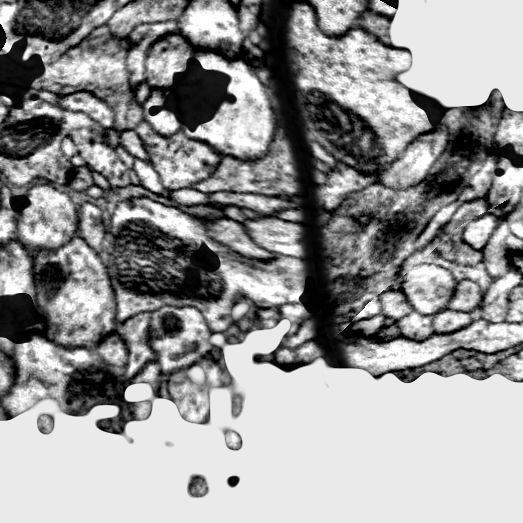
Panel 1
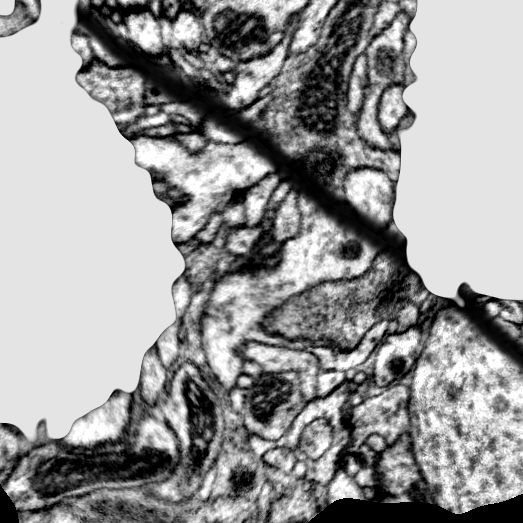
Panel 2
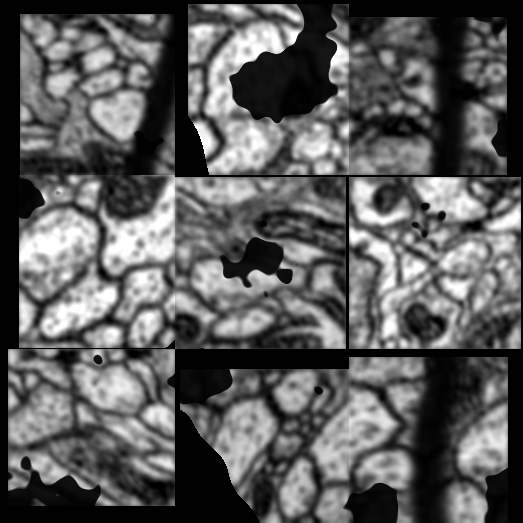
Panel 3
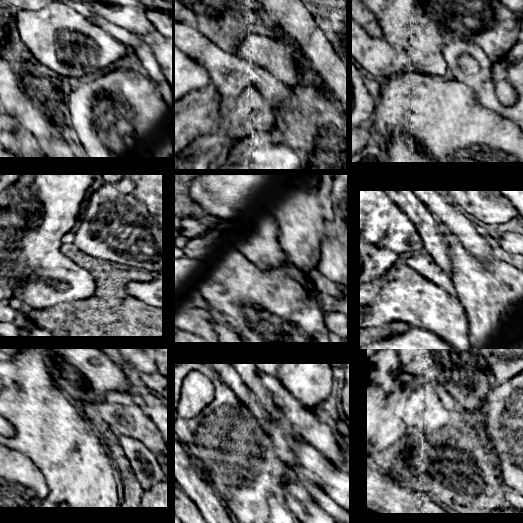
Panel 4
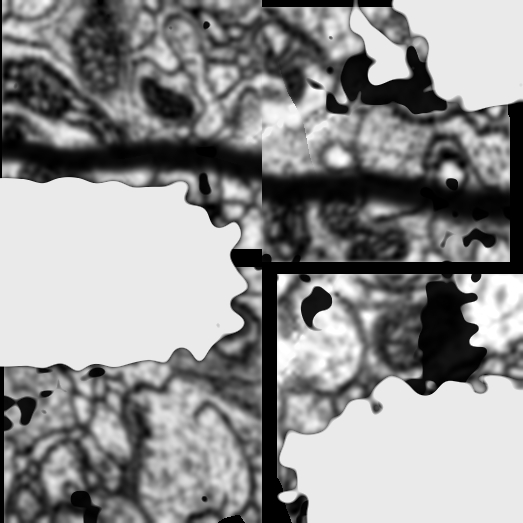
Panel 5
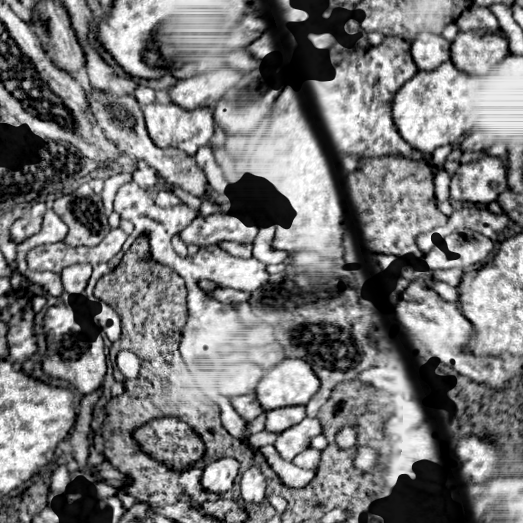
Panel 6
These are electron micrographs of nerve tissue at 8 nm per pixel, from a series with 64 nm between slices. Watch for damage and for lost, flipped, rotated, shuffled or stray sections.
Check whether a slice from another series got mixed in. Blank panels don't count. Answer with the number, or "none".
4

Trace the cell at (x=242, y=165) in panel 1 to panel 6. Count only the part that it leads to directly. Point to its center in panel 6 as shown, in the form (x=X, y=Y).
(x=378, y=213)

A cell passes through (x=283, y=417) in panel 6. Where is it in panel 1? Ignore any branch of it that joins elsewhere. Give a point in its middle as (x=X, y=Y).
(x=469, y=296)

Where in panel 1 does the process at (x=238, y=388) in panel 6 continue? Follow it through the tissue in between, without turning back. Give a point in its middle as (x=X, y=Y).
(x=416, y=326)

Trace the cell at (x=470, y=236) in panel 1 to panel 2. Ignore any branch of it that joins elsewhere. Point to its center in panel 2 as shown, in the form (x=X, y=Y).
(x=394, y=103)

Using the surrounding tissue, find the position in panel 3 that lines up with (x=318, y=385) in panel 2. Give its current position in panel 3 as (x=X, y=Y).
(x=410, y=282)

